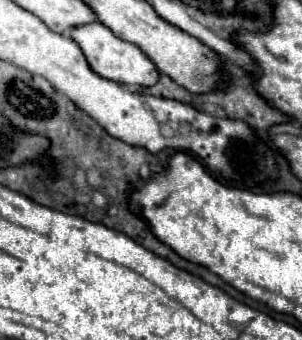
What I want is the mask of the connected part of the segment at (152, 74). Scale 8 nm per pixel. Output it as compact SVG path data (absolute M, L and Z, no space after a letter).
M94 22L94 24L88 24L88 26L80 26L80 28L72 28L70 30L70 38L82 48L90 68L96 74L100 74L100 76L104 76L108 80L122 82L122 84L134 84L134 86L140 86L140 88L150 88L150 86L154 86L160 80L158 68L154 66L154 62L138 46L134 46L130 42L124 42L122 38L116 38L112 34L112 30L108 30L100 22Z

